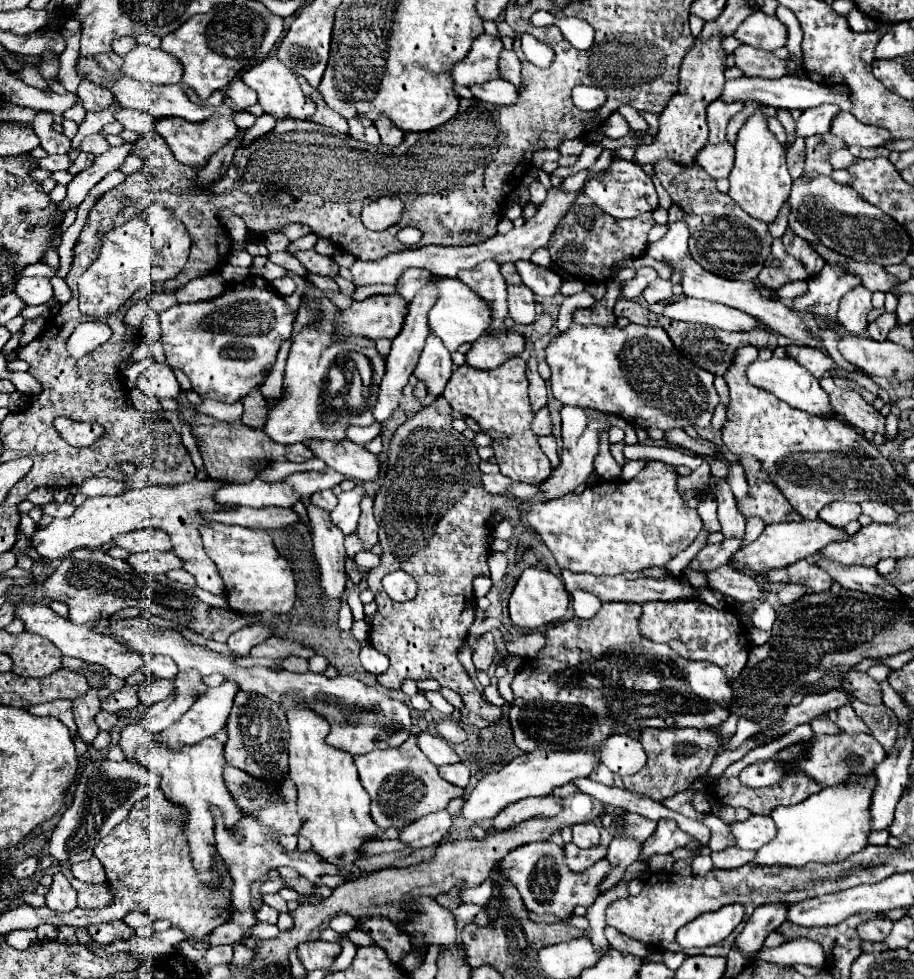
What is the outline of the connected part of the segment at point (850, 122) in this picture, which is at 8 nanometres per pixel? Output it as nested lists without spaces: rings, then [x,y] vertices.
[[[842,112],[830,130],[834,136],[842,138],[848,146],[856,144],[856,146],[886,146],[888,142],[892,142],[894,138],[890,136],[890,132],[882,126],[868,126],[868,124],[860,124],[850,112]]]

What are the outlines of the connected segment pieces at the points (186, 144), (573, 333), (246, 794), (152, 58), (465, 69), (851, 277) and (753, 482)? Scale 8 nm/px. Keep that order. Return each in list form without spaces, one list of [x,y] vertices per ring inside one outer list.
[[[216,116],[216,120],[208,120],[204,124],[186,124],[186,120],[160,120],[156,122],[156,132],[166,140],[168,148],[172,150],[174,158],[186,166],[192,168],[204,168],[214,152],[218,152],[222,146],[226,146],[236,134],[238,126],[228,120],[226,116]]]
[[[570,324],[568,332],[560,334],[546,348],[546,362],[552,370],[552,392],[562,404],[612,412],[626,422],[634,422],[634,428],[708,428],[714,408],[718,406],[714,376],[694,366],[690,360],[686,362],[662,328],[644,328],[636,324],[630,324],[626,328],[584,328],[578,324]]]
[[[226,766],[224,780],[226,780],[226,786],[232,792],[234,800],[238,802],[238,806],[244,812],[244,816],[242,816],[242,820],[240,820],[240,824],[238,824],[234,834],[228,832],[226,828],[216,828],[218,852],[226,860],[226,864],[230,866],[230,876],[234,880],[232,904],[236,906],[236,912],[234,912],[234,916],[232,916],[232,920],[228,924],[218,926],[210,934],[210,938],[208,938],[210,946],[240,942],[244,930],[254,926],[256,916],[250,910],[250,882],[260,878],[262,874],[278,868],[278,866],[296,868],[296,872],[300,876],[304,876],[306,880],[310,880],[316,886],[326,884],[330,888],[336,888],[336,886],[340,886],[340,882],[346,882],[346,876],[336,866],[332,866],[328,862],[320,862],[320,858],[311,850],[301,852],[296,849],[293,852],[286,852],[284,848],[280,848],[278,842],[274,842],[268,836],[270,832],[298,834],[298,830],[300,830],[300,816],[296,814],[296,786],[292,784],[290,778],[280,788],[274,788],[274,786],[268,786],[268,784],[252,784],[250,776],[242,776],[242,772],[236,772],[236,768]]]
[[[138,44],[124,56],[124,64],[120,72],[128,78],[150,86],[164,86],[164,84],[178,84],[180,82],[180,66],[176,64],[174,56],[168,56],[156,46]]]
[[[480,34],[472,44],[470,54],[452,70],[452,78],[456,80],[456,84],[462,86],[484,84],[502,78],[498,70],[500,52],[502,52],[500,36]]]
[[[826,262],[824,270],[808,280],[808,294],[794,300],[794,310],[836,318],[840,298],[860,284],[858,274],[846,270],[842,264]]]
[[[750,454],[740,456],[740,464],[746,470],[748,482],[748,496],[736,500],[736,506],[744,518],[756,516],[762,518],[764,524],[772,522],[801,522],[803,517],[788,504],[782,492],[776,488],[772,480],[768,480],[766,472],[762,470],[760,460]]]

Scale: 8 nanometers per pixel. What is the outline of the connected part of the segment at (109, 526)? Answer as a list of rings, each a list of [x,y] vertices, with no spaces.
[[[194,480],[186,484],[170,484],[170,486],[146,486],[140,490],[128,490],[120,496],[96,496],[88,498],[70,518],[54,520],[50,526],[38,528],[32,536],[32,546],[46,560],[58,560],[68,556],[76,548],[98,548],[110,542],[116,534],[132,532],[140,528],[158,528],[166,530],[172,538],[174,552],[184,560],[184,570],[190,572],[202,590],[212,594],[224,594],[224,584],[212,560],[202,552],[200,528],[208,526],[204,518],[206,512],[224,512],[236,506],[222,506],[216,502],[214,494],[226,486],[220,480]]]

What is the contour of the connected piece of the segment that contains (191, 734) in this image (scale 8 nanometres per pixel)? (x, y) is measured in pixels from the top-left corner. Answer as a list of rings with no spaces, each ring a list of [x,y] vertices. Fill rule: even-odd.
[[[232,682],[208,688],[208,692],[202,694],[178,722],[162,730],[154,740],[170,750],[176,750],[180,746],[198,744],[200,740],[214,736],[220,728],[224,728],[236,692],[238,688]]]

